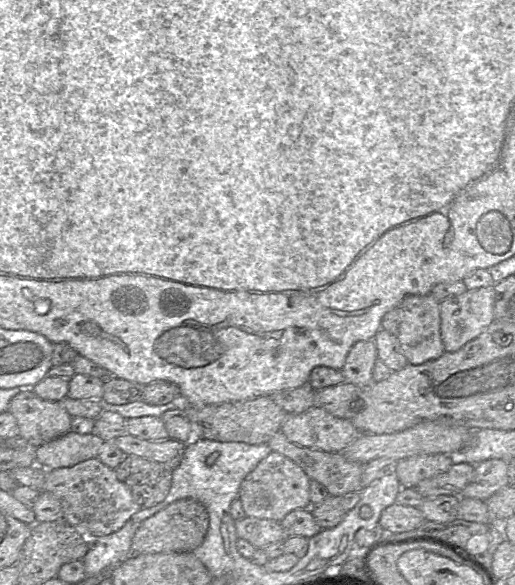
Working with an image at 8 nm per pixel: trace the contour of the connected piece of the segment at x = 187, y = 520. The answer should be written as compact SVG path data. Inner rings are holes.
M192 498L176 500L139 524L131 543L132 554L193 552L205 539L209 515L205 506Z

